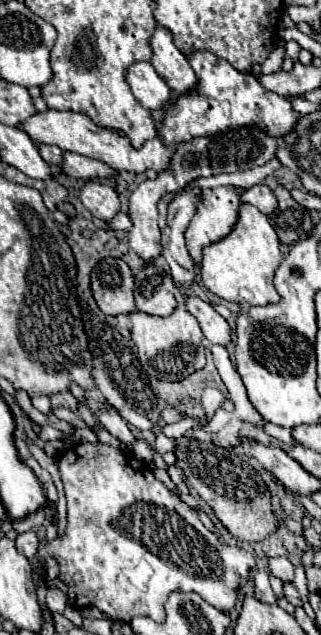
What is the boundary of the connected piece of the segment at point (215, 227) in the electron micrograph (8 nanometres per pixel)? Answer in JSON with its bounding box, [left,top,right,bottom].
[186,186,240,264]

